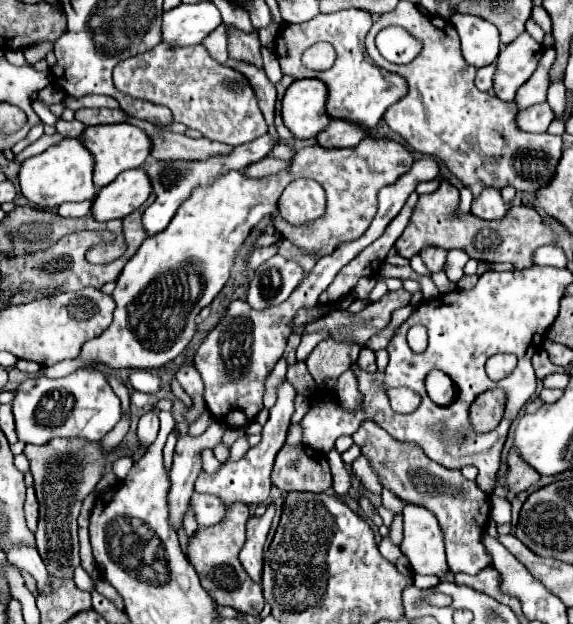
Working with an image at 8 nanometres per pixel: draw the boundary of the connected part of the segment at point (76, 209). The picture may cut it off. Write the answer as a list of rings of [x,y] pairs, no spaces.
[[[92,200],[76,202],[76,204],[62,204],[58,208],[58,214],[64,218],[80,218],[80,216],[90,214],[90,208],[92,208]]]

